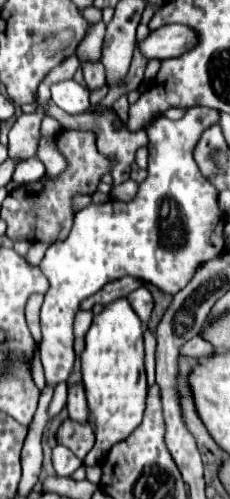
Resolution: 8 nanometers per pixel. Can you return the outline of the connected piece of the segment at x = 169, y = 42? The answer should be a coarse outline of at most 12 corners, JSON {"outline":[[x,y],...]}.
{"outline":[[164,25],[138,43],[146,59],[170,59],[196,45],[184,25]]}

